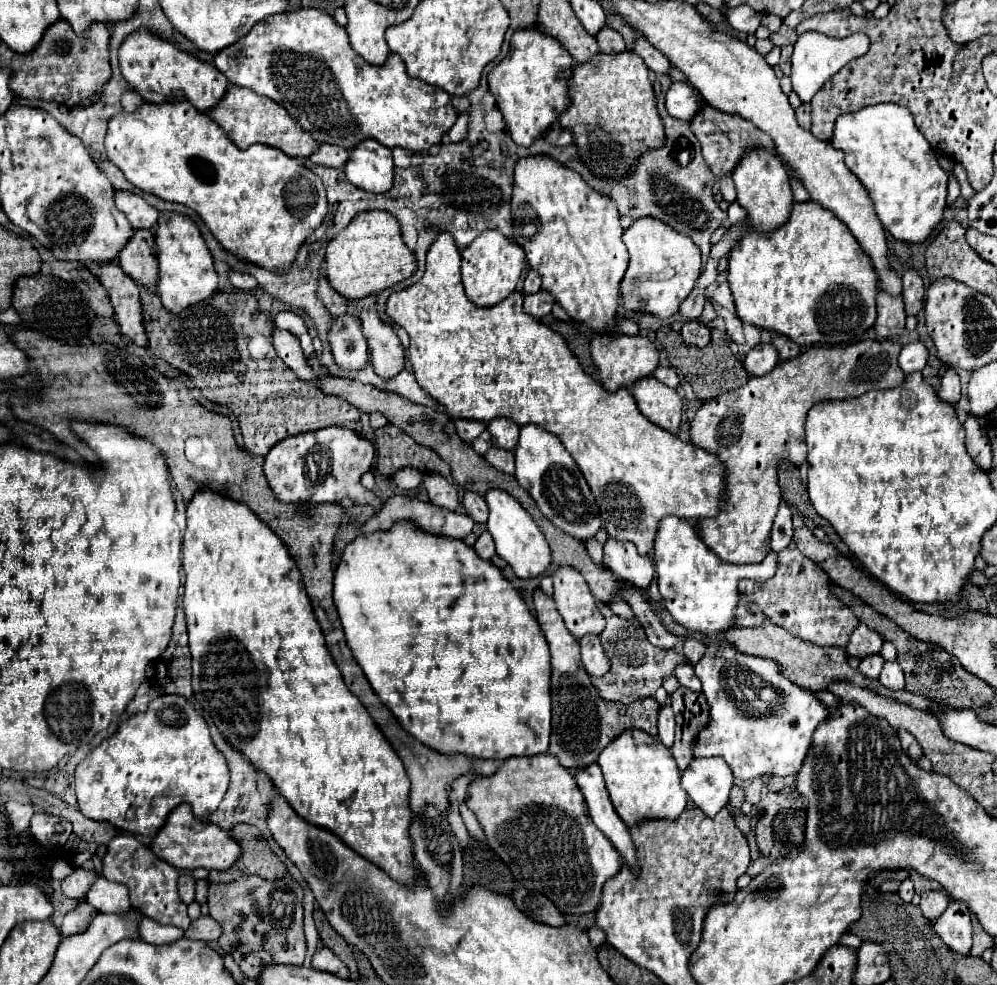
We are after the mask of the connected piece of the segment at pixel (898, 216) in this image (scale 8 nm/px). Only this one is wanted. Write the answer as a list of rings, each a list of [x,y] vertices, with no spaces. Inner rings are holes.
[[[879,103],[867,109],[859,109],[855,113],[847,113],[835,123],[835,137],[831,145],[845,153],[847,169],[863,183],[871,201],[875,203],[875,213],[879,221],[895,239],[907,243],[923,243],[933,233],[933,229],[943,217],[949,177],[939,167],[935,151],[931,149],[923,133],[917,129],[913,115],[907,107],[895,103]]]

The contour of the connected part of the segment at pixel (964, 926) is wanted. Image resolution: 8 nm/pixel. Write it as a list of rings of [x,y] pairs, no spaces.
[[[951,901],[945,913],[933,923],[935,933],[959,955],[969,955],[971,949],[971,917],[967,905]]]

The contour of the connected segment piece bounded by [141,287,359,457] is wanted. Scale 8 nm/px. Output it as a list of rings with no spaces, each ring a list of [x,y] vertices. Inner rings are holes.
[[[143,287],[141,291],[141,305],[143,305],[143,321],[149,335],[149,349],[165,359],[171,367],[185,373],[193,387],[201,391],[205,399],[215,405],[227,405],[231,413],[237,417],[239,427],[243,431],[243,445],[251,455],[265,457],[273,445],[279,441],[299,435],[305,431],[315,431],[319,427],[329,425],[345,425],[359,421],[359,409],[351,407],[345,399],[335,395],[325,395],[323,391],[315,389],[311,383],[305,383],[295,377],[295,373],[281,361],[273,347],[273,319],[263,315],[257,307],[255,295],[249,291],[235,291],[235,293],[217,293],[213,299],[197,303],[185,309],[181,315],[169,313],[159,297]]]

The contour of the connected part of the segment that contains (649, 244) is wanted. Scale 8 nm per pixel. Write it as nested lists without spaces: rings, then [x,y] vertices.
[[[651,217],[635,221],[623,233],[623,243],[627,245],[631,259],[621,283],[621,301],[625,309],[657,315],[661,319],[675,315],[681,301],[687,299],[695,281],[701,275],[699,247],[689,237],[675,233],[675,229]]]

